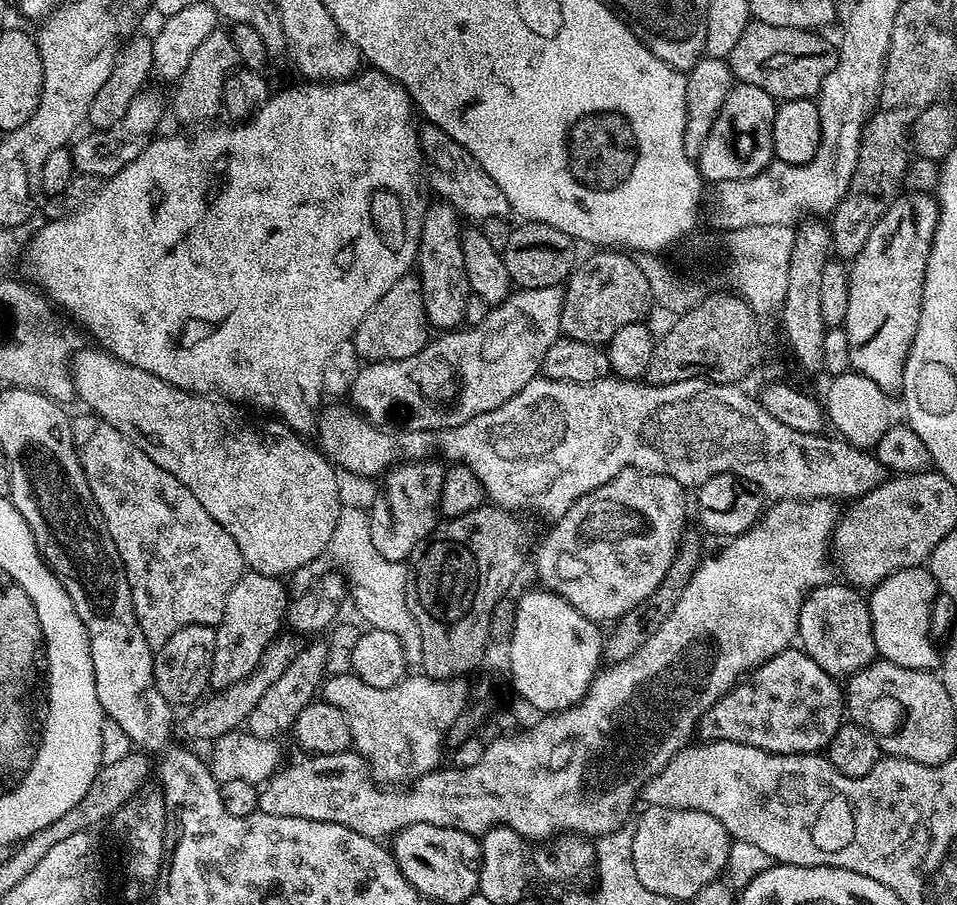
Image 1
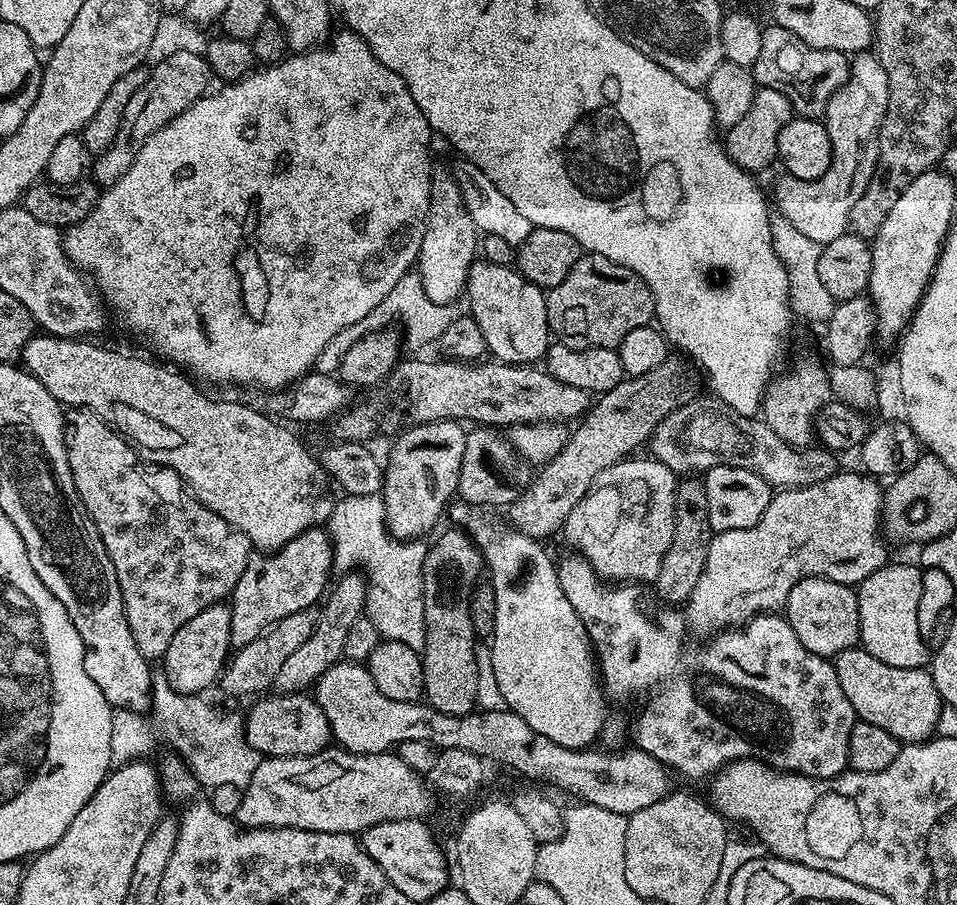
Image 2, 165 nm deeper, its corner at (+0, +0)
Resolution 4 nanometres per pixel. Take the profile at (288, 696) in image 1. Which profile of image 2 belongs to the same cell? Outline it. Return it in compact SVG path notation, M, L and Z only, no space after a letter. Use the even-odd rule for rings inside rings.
M348 570L343 573L340 581L331 585L326 599L323 601L324 612L319 613L316 621L316 629L286 658L286 663L282 670L278 670L274 681L274 688L280 694L300 694L305 690L311 689L320 676L337 663L344 655L344 646L346 644L346 630L361 616L364 612L364 599L368 593L366 580L363 575L359 576L359 571Z

